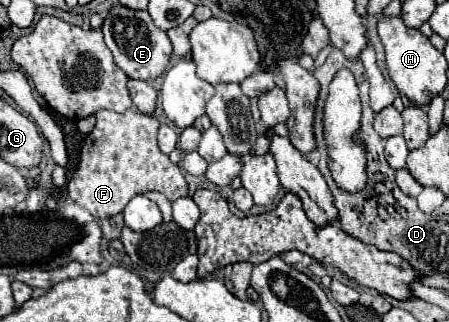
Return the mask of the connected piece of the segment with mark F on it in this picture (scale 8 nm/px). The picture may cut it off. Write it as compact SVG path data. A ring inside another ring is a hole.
M128 108L122 114L98 110L96 126L82 144L78 170L68 182L70 200L86 208L94 218L108 218L120 214L130 198L146 190L158 190L172 202L186 196L188 184L182 170L158 148L158 126L160 122L154 116L146 116L136 108Z

